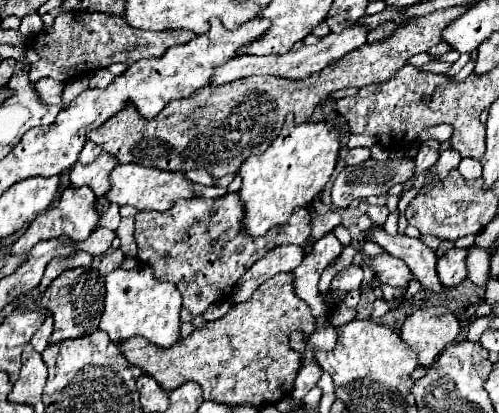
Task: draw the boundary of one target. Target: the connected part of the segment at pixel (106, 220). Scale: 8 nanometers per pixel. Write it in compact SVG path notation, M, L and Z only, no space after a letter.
M110 204L108 210L101 216L98 226L116 231L121 221L119 209L120 206L117 204Z

